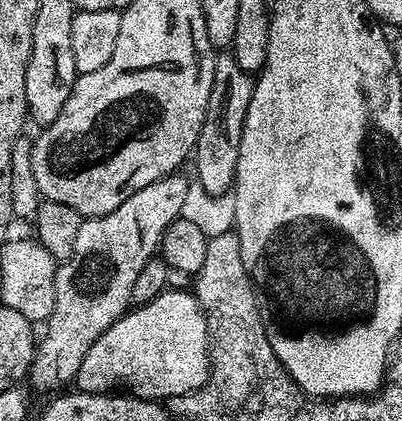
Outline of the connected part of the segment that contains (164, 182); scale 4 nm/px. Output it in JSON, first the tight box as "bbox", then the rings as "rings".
{"bbox":[29,175,191,394],"rings":[[[171,175],[156,179],[156,183],[148,183],[148,187],[140,187],[136,195],[124,199],[116,211],[112,211],[103,217],[88,217],[83,220],[80,231],[76,234],[76,247],[67,261],[61,262],[55,271],[55,306],[51,315],[44,322],[46,334],[41,334],[34,351],[34,362],[30,368],[29,384],[34,384],[42,393],[53,394],[62,391],[66,385],[75,380],[80,371],[80,363],[84,355],[116,323],[122,318],[122,314],[131,308],[132,283],[136,275],[140,275],[144,263],[148,263],[151,257],[159,252],[162,232],[173,221],[182,216],[184,197],[191,182],[185,180],[182,175]]]}

